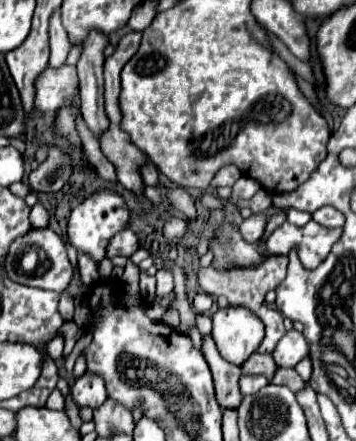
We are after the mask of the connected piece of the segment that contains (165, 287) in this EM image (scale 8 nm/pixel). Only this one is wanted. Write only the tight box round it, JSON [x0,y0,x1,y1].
[156,270,174,298]

